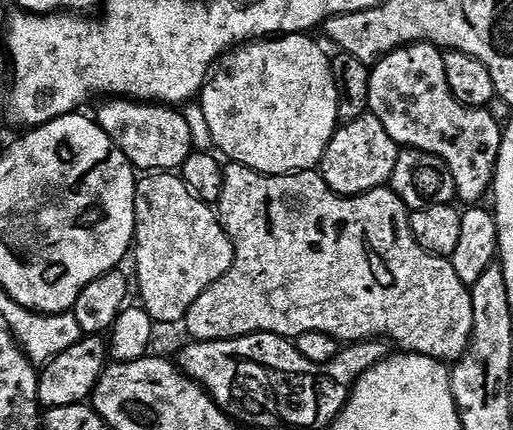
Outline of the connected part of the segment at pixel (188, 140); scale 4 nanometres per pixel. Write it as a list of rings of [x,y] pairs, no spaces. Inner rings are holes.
[[[110,97],[108,100],[102,101],[98,108],[97,114],[95,113],[95,121],[98,126],[103,128],[103,132],[107,132],[107,136],[112,140],[113,143],[116,144],[118,150],[123,152],[123,156],[127,159],[129,163],[133,165],[134,171],[137,172],[177,172],[180,171],[182,164],[184,164],[189,155],[194,153],[195,147],[193,144],[192,138],[192,124],[188,117],[184,118],[180,113],[182,112],[180,109],[174,108],[172,106],[167,106],[164,104],[158,104],[156,102],[135,102],[127,98],[115,98]]]

